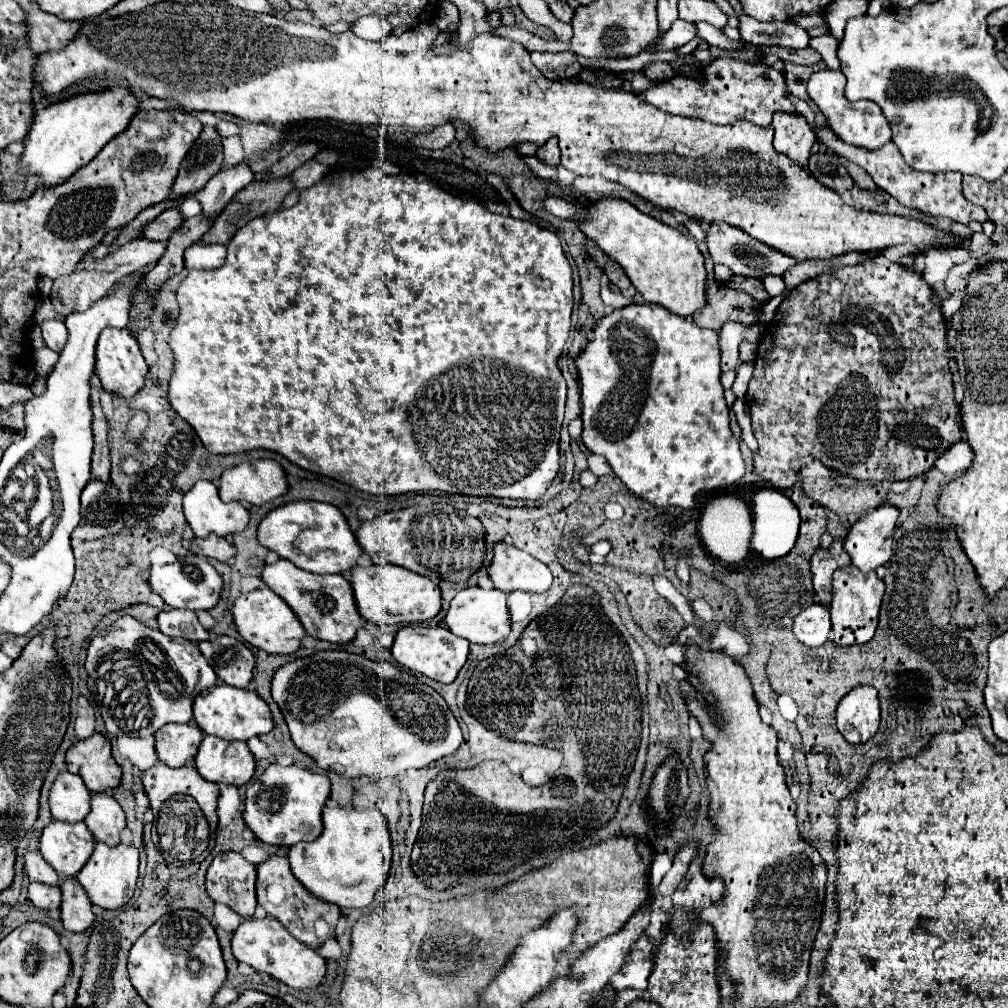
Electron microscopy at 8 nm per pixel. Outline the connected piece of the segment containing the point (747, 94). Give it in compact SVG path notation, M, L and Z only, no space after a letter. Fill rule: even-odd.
M715 58L705 66L707 72L707 84L699 88L693 80L687 80L683 76L661 80L651 84L649 88L637 92L641 100L647 104L679 116L697 116L701 120L713 122L713 124L731 124L735 118L745 118L755 124L769 124L773 112L795 112L793 104L785 96L785 80L783 74L777 72L771 66L763 64L751 64L737 58Z

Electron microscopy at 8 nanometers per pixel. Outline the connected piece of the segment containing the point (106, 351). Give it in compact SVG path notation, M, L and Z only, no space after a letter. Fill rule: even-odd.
M105 328L97 340L97 376L105 390L115 392L123 398L133 396L141 390L143 378L147 374L145 358L137 346L135 334L129 328Z

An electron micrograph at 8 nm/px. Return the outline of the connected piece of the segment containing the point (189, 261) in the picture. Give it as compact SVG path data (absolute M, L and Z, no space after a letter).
M193 244L185 252L185 268L201 268L201 270L213 270L225 262L225 246L219 244Z

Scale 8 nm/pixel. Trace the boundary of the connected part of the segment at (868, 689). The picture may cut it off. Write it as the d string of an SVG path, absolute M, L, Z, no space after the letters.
M869 684L847 692L837 706L837 728L851 744L867 742L879 728L879 694Z

